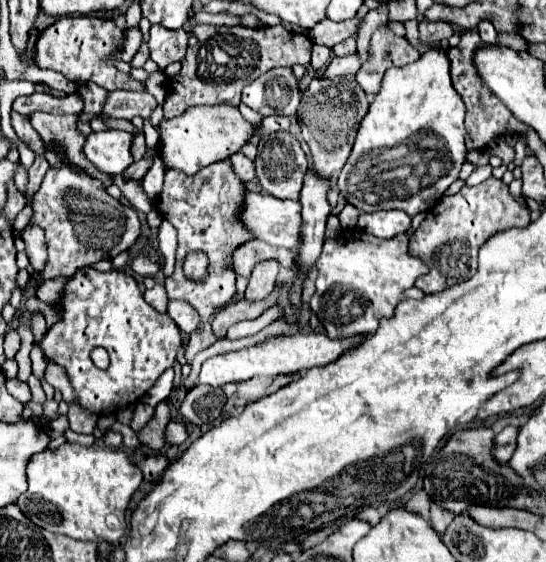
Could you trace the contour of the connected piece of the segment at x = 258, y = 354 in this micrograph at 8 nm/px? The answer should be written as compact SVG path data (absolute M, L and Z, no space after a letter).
M294 334L294 336L278 336L270 338L262 344L242 348L236 352L226 352L208 358L202 364L200 370L200 384L210 384L214 388L220 388L228 382L246 382L254 376L280 376L280 374L300 374L304 370L316 368L316 366L328 366L330 362L336 362L342 354L346 354L352 348L358 348L364 342L364 336L354 338L330 338L326 334Z

